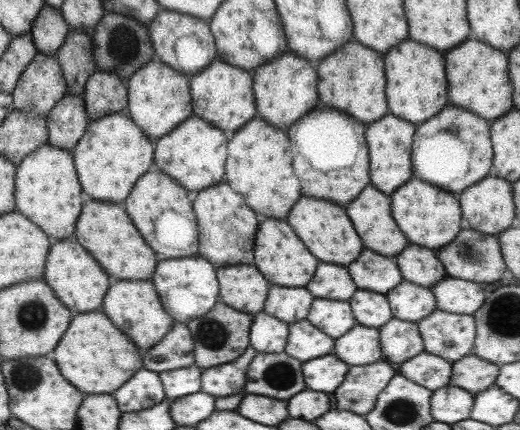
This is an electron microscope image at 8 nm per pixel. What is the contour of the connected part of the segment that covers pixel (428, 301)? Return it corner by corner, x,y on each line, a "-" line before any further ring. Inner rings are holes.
407,281
399,282
385,293
391,316
404,322
418,322
436,309
430,288

